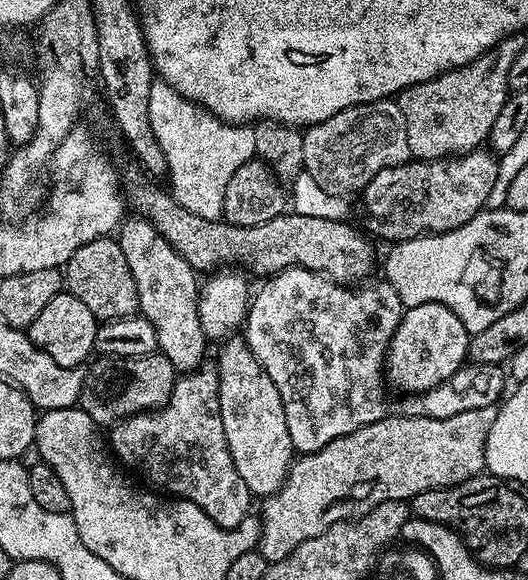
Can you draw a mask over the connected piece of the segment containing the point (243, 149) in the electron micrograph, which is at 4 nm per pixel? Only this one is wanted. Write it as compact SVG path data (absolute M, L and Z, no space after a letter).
M160 77L154 78L151 85L148 117L167 158L167 183L170 183L168 186L173 199L204 220L218 220L222 216L223 197L232 174L256 156L252 128L222 121L201 104L182 97Z

